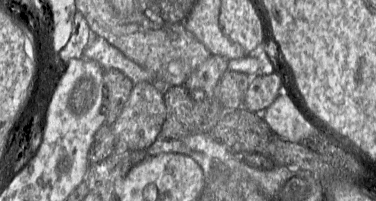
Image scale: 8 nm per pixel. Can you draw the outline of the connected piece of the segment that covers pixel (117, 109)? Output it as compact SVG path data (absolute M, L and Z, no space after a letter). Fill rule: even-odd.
M104 70L105 123L112 126L128 101L134 88L133 82L118 70Z

